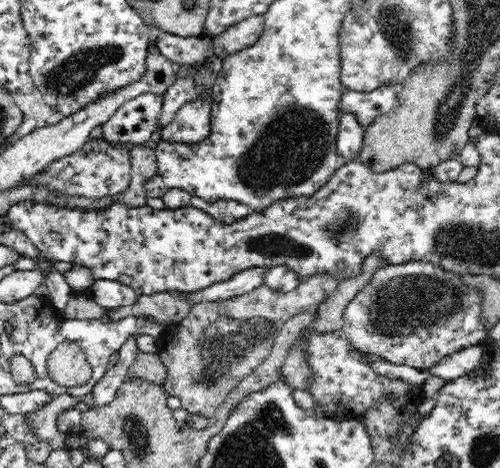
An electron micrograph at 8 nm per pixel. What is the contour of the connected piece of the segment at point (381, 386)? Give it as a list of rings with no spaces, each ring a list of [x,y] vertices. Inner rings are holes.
[[[310,323],[305,327],[299,339],[306,339],[309,346],[305,358],[313,370],[313,379],[307,391],[313,396],[316,407],[313,410],[320,417],[334,420],[339,417],[344,424],[349,420],[356,420],[364,414],[364,411],[375,403],[383,394],[406,394],[411,385],[400,379],[381,377],[370,367],[368,359],[372,354],[363,354],[354,348],[339,329],[331,334],[317,334],[310,328]]]

